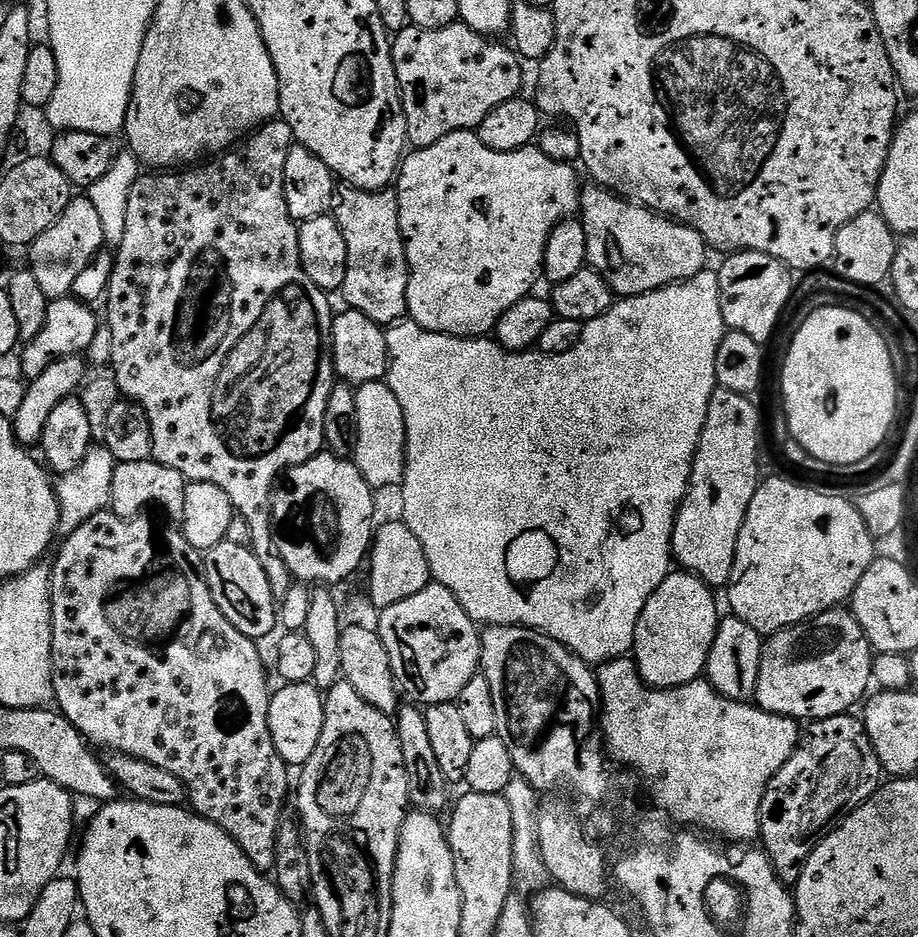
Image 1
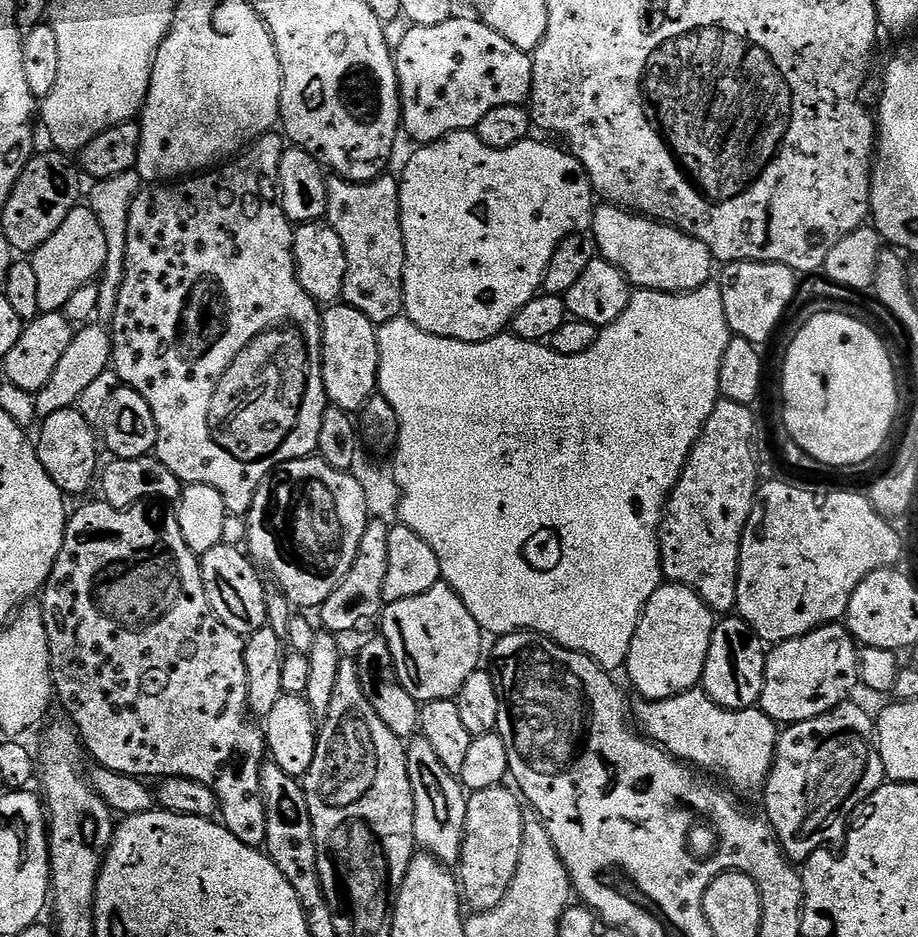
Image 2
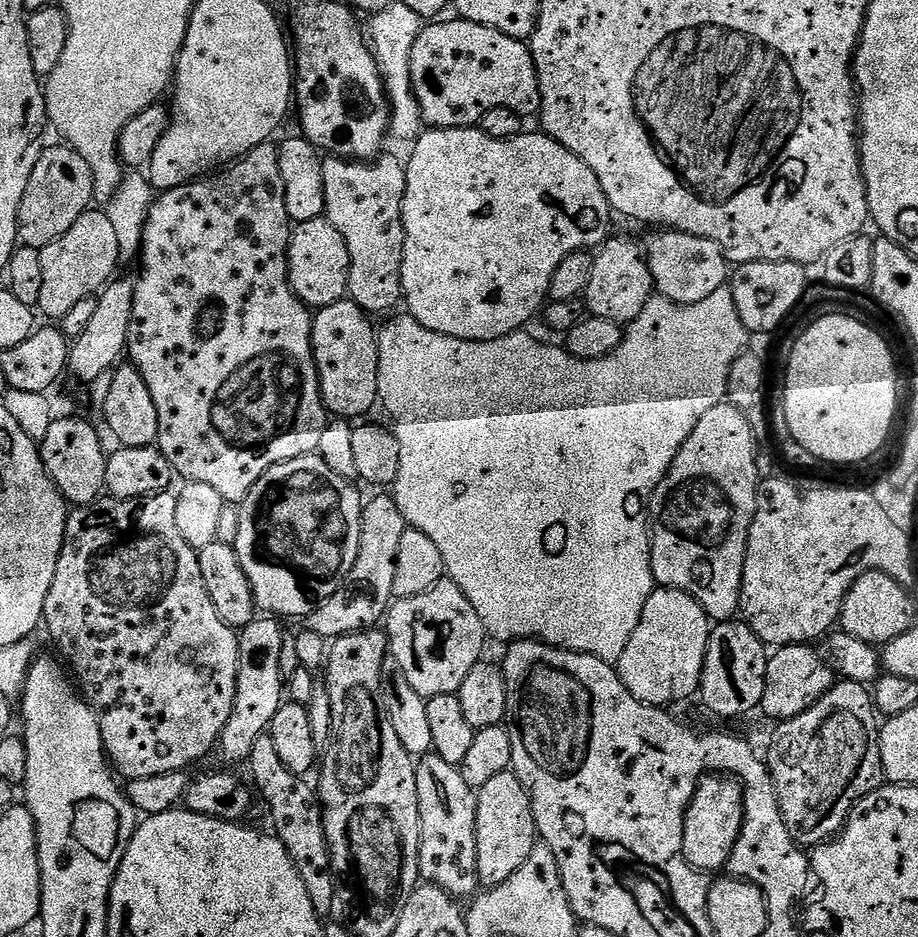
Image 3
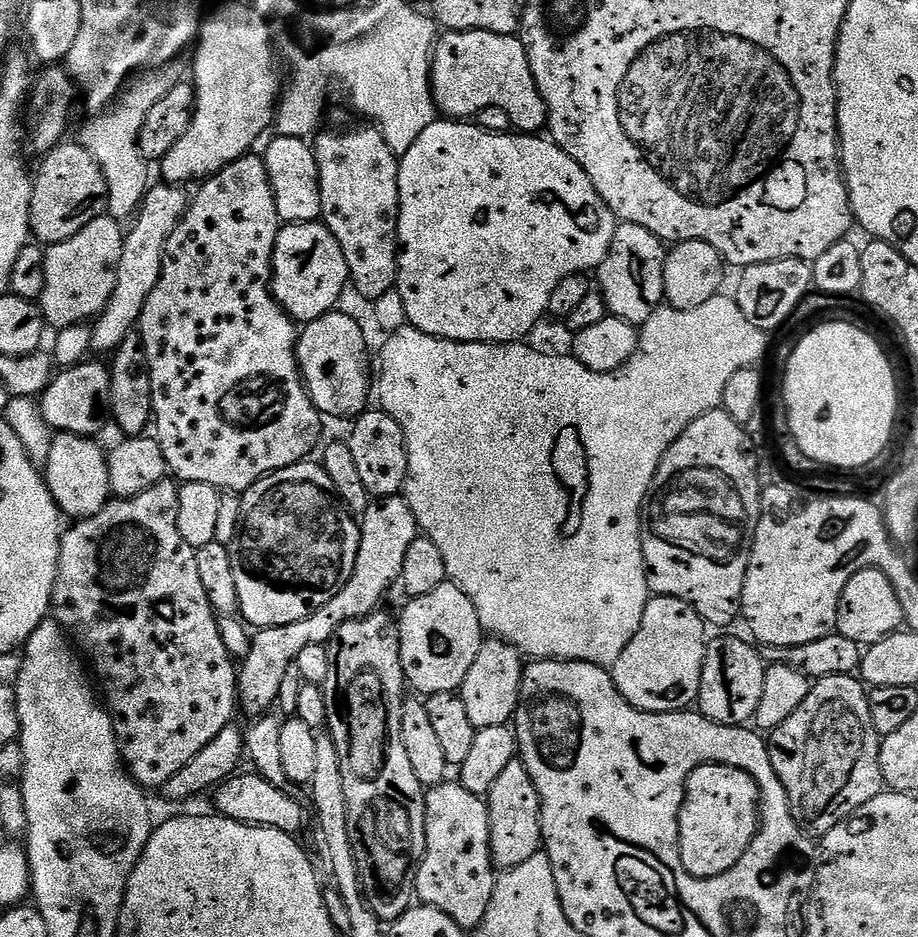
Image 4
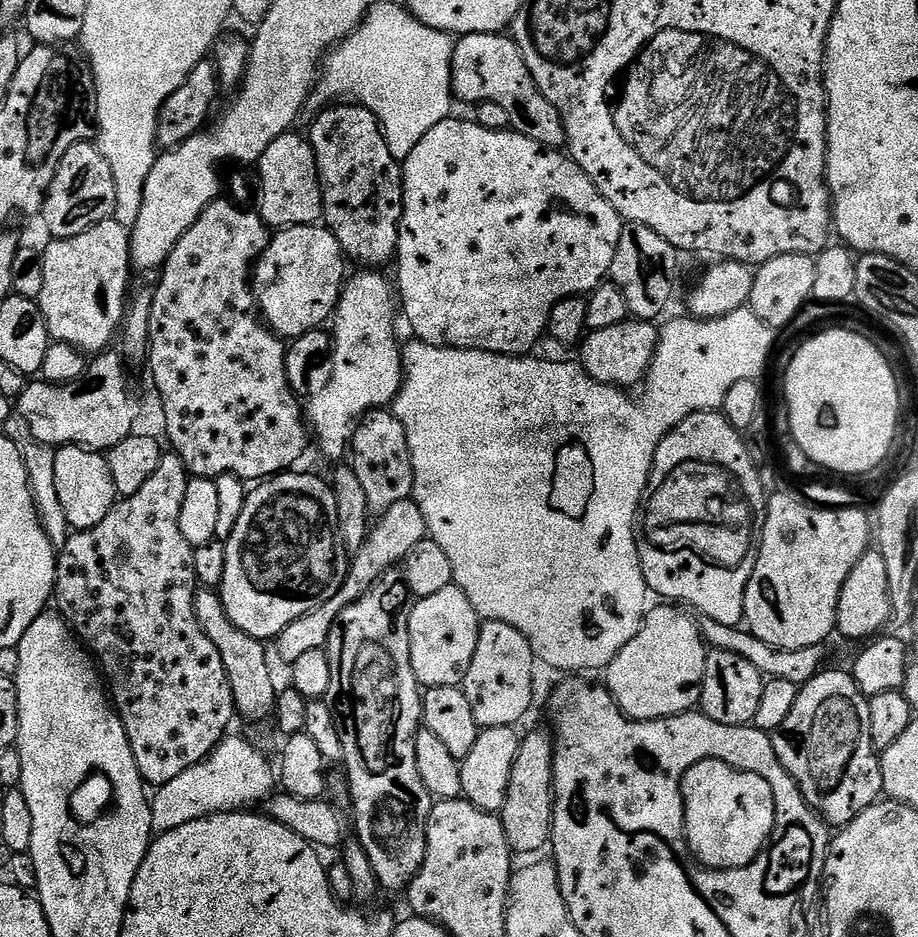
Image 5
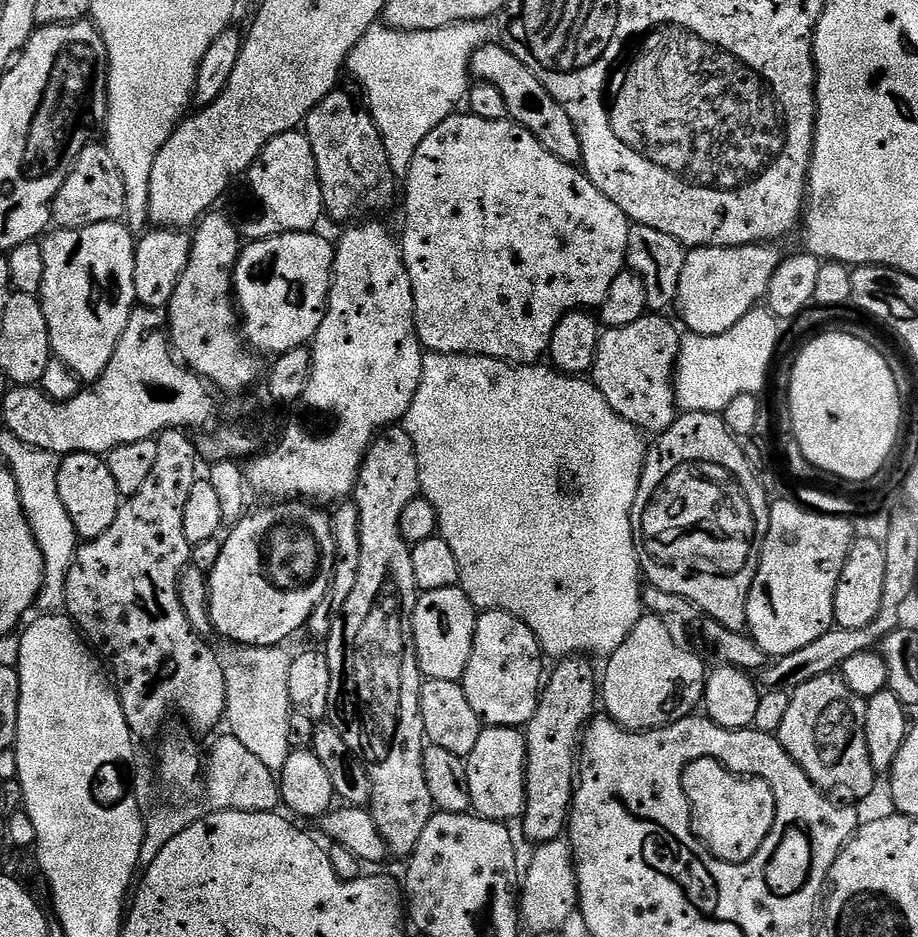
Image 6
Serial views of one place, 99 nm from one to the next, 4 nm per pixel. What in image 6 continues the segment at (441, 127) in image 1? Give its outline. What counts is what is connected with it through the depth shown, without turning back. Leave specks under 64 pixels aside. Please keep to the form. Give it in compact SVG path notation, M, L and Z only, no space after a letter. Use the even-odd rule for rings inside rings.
M499 42L483 44L475 54L472 55L471 75L477 81L494 86L502 90L506 98L506 110L509 117L521 124L554 158L558 158L567 164L579 165L582 161L582 142L578 142L578 130L574 130L574 122L570 122L570 114L558 106L558 102L538 82L538 78L510 50Z

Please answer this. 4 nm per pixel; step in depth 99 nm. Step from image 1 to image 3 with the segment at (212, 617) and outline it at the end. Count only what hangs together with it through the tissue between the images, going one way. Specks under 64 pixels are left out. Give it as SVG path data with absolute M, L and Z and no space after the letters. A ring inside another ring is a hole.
M171 491L159 492L157 496L143 496L137 500L104 498L91 506L77 507L69 515L68 525L64 527L64 545L60 551L54 582L50 586L50 594L44 607L43 627L45 629L48 627L57 650L61 652L59 655L66 661L78 685L80 695L98 718L98 730L102 730L104 753L108 755L111 767L121 777L124 775L125 781L184 772L191 764L198 763L211 748L213 751L217 747L236 697L240 638L237 629L222 622L222 618L218 618L218 610L214 610L214 602L210 602L206 582L202 582L202 566L197 549L191 548L186 538L182 538L181 532L178 531L178 518L174 518L175 509L176 496Z

